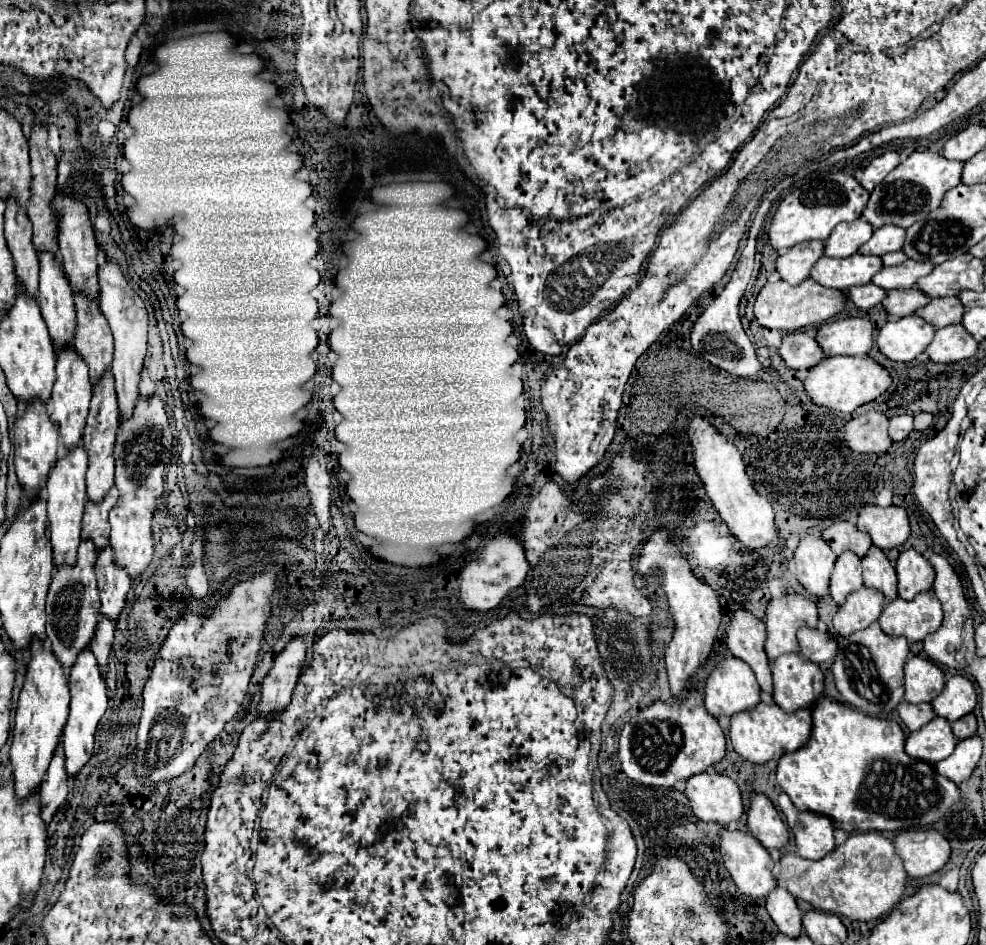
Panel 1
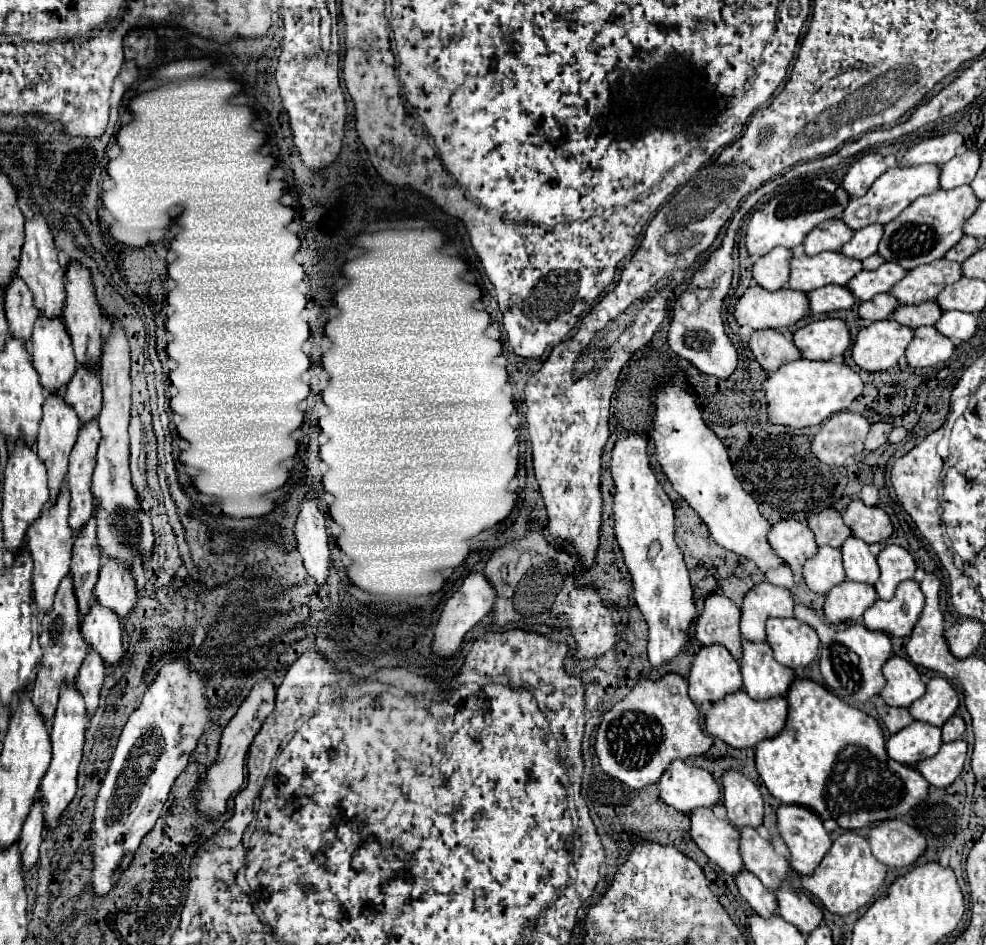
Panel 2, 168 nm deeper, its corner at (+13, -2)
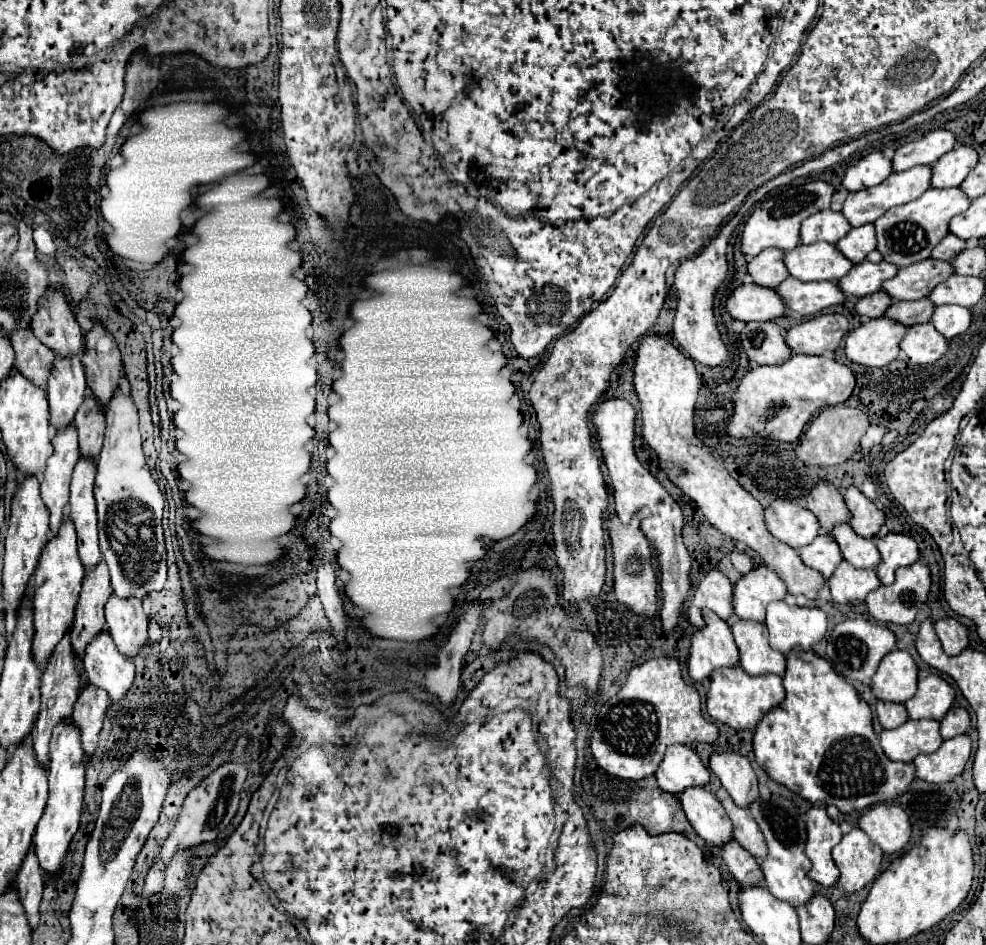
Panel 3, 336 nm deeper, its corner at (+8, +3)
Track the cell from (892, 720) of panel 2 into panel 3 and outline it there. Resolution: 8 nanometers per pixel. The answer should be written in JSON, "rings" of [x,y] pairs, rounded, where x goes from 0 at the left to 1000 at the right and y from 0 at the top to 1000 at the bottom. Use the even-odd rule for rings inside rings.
{"rings":[[[888,742],[888,754],[890,754],[890,763],[897,771],[907,771],[907,769],[915,767],[917,763],[921,763],[919,748],[913,744]]]}

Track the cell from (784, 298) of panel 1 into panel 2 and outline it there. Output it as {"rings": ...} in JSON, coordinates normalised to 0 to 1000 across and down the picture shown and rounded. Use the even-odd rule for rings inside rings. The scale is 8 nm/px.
{"rings":[[[762,303],[749,315],[743,332],[752,345],[762,345],[764,349],[788,349],[820,334],[820,317],[816,309],[802,305],[780,309],[772,303]]]}

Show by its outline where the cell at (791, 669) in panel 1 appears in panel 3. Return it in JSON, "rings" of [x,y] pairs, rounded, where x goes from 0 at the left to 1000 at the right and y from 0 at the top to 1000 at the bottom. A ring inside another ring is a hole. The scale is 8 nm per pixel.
{"rings":[[[751,655],[742,661],[742,670],[751,689],[751,706],[759,714],[795,714],[797,697],[781,685],[775,659]]]}

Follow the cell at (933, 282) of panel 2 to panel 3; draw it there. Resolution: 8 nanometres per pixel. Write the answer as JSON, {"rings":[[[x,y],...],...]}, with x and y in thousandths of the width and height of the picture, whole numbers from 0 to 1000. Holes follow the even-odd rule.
{"rings":[[[937,274],[933,278],[911,285],[911,289],[895,302],[895,308],[909,319],[937,316],[951,299],[961,295],[966,289],[968,287],[961,276]]]}

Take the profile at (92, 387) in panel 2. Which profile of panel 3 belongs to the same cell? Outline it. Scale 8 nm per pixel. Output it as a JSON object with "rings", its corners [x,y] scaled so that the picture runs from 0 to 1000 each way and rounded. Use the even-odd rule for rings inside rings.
{"rings":[[[89,420],[81,435],[77,437],[75,452],[79,456],[79,469],[81,469],[81,481],[87,486],[97,486],[103,477],[103,467],[105,467],[105,435],[93,426]]]}

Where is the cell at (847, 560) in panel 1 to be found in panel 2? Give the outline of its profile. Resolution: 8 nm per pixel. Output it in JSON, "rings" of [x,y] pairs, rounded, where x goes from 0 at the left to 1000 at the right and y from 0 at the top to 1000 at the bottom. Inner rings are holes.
{"rings":[[[833,578],[827,593],[818,593],[814,612],[825,626],[837,631],[845,620],[857,614],[853,582]]]}

